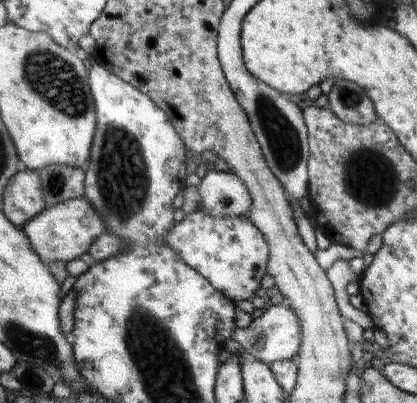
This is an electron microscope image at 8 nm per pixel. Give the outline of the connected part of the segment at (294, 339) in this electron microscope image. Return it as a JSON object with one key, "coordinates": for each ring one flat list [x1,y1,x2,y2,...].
{"coordinates":[[286,303,282,305,271,306,263,311,263,314,251,321,247,328,235,328,233,339,241,344,252,357,257,358,266,365,273,364,277,360,295,359,301,346,301,328,299,328,299,318,293,312,293,308]]}

